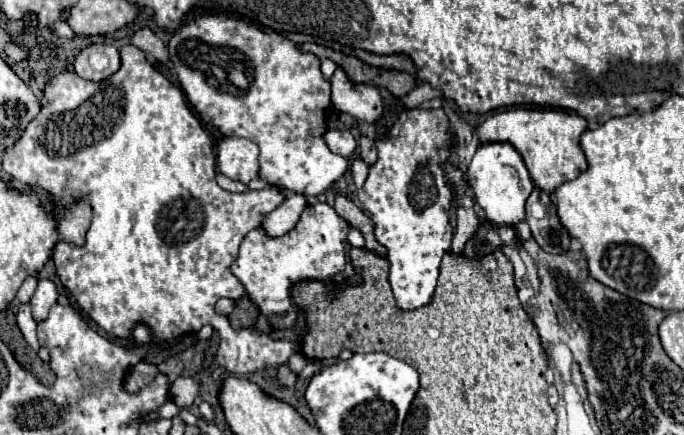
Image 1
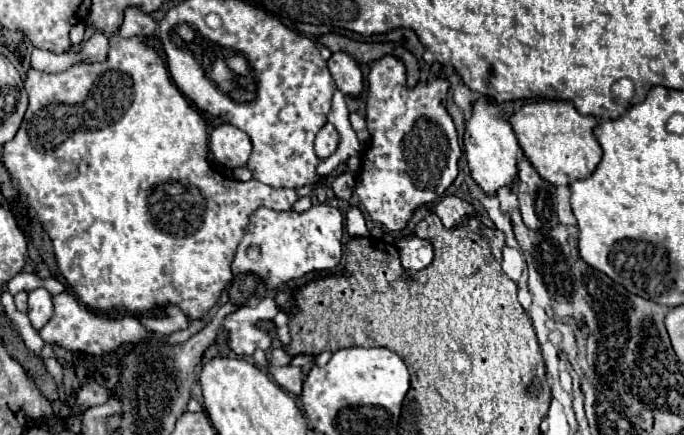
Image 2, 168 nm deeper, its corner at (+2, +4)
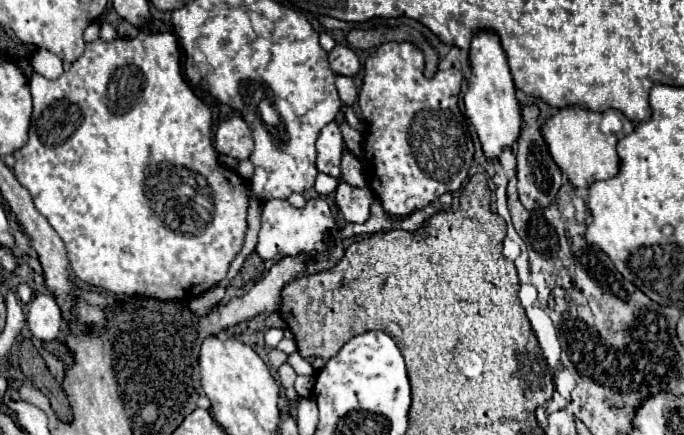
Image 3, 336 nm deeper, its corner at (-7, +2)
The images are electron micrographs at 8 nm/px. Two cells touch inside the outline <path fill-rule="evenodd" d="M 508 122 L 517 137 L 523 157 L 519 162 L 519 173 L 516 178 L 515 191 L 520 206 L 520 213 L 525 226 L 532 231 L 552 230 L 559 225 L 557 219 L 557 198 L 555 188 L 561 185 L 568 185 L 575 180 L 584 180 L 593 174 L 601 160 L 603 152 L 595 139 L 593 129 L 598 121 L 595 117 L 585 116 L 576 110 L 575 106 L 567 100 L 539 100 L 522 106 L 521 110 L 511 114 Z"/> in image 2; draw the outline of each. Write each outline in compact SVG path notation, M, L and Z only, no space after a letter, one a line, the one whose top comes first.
M529 100L521 110L508 117L508 122L517 137L523 157L529 160L543 180L555 187L584 180L599 165L603 152L593 133L598 121L595 117L581 114L567 100Z
M525 157L519 162L515 191L525 226L532 231L552 230L559 225L555 186L543 180Z

